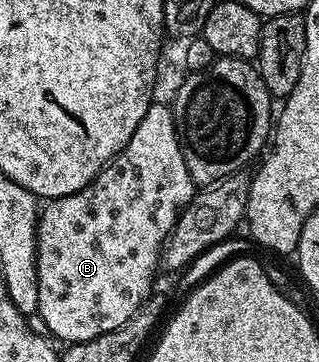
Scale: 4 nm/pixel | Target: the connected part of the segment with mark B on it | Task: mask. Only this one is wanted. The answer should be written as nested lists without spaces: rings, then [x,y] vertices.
[[[150,104],[147,115],[143,115],[143,119],[139,119],[139,127],[135,127],[135,135],[131,135],[131,139],[125,144],[123,151],[117,153],[116,157],[102,169],[99,176],[91,184],[66,197],[52,198],[46,204],[49,206],[46,209],[44,206],[40,210],[37,219],[37,286],[39,287],[39,303],[37,304],[36,316],[41,317],[42,323],[50,329],[48,332],[58,342],[60,342],[59,340],[65,341],[64,343],[90,341],[107,331],[115,331],[115,327],[127,323],[127,319],[131,319],[131,315],[135,315],[137,310],[149,300],[154,292],[153,276],[156,275],[157,269],[159,270],[161,265],[161,249],[165,245],[165,240],[169,237],[169,232],[175,227],[177,216],[185,210],[185,205],[192,199],[195,192],[193,180],[187,171],[187,163],[183,159],[181,144],[177,141],[177,128],[175,127],[172,108],[168,104],[157,104]]]

